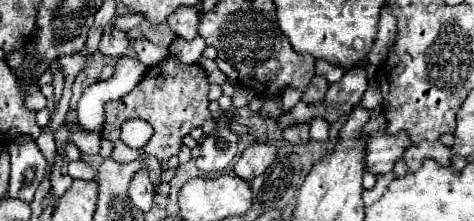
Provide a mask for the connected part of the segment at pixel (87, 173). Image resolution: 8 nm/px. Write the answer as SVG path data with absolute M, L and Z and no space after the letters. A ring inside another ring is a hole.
M79 159L72 161L68 165L68 175L72 178L82 178L82 180L90 180L94 178L94 168L88 162Z

